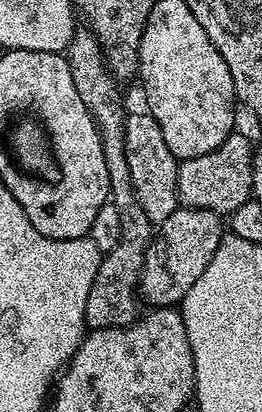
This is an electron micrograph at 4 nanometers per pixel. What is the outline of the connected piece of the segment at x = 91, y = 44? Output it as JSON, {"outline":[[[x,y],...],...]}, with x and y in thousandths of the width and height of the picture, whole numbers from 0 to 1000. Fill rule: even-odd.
{"outline":[[[302,70],[286,80],[267,109],[244,124],[252,153],[267,158],[275,175],[275,204],[290,204],[290,223],[305,223],[305,243],[336,262],[336,272],[355,282],[359,299],[374,313],[378,330],[389,333],[389,357],[397,359],[397,398],[412,398],[412,437],[420,439],[416,488],[443,495],[443,515],[458,522],[458,578],[443,583],[443,602],[389,621],[389,638],[366,660],[366,680],[351,680],[351,709],[336,709],[328,731],[328,786],[344,801],[393,801],[431,791],[496,791],[527,779],[534,750],[527,752],[531,684],[538,680],[542,643],[553,631],[553,612],[569,602],[580,580],[580,541],[534,505],[534,485],[519,485],[519,466],[504,456],[504,427],[489,417],[489,383],[473,369],[473,311],[481,308],[485,260],[466,260],[466,228],[454,201],[435,197],[416,170],[405,167],[405,148],[389,133],[382,107],[366,87],[340,70]]]}

